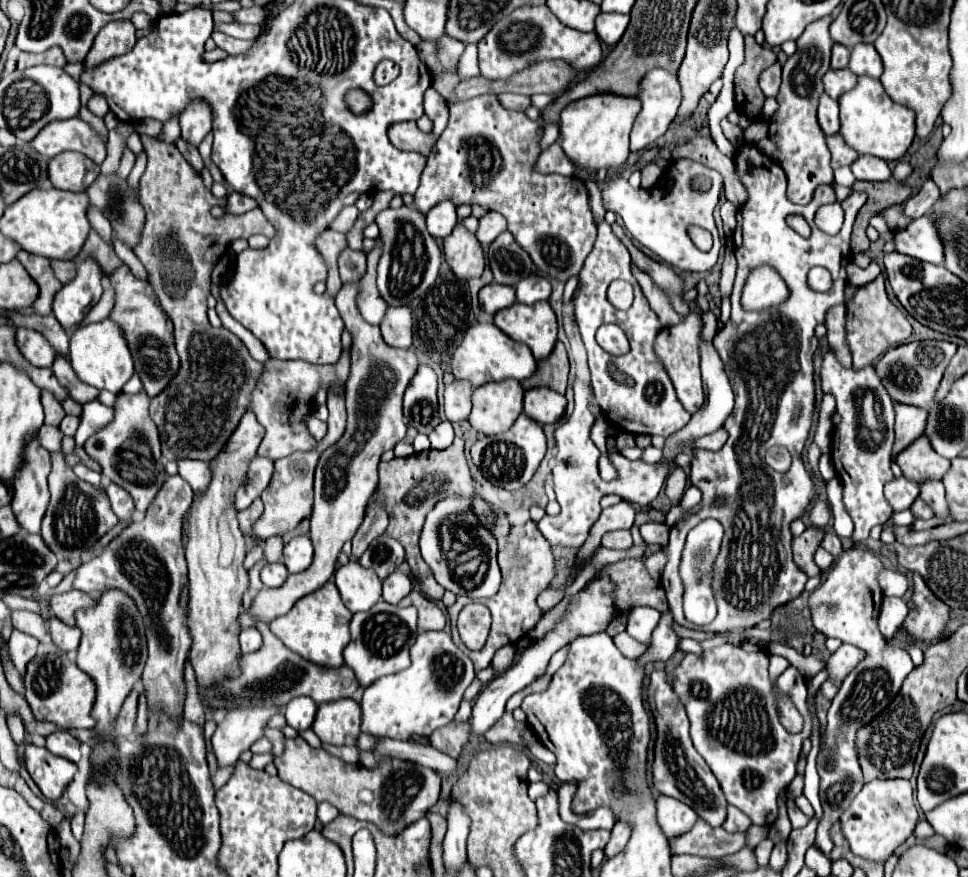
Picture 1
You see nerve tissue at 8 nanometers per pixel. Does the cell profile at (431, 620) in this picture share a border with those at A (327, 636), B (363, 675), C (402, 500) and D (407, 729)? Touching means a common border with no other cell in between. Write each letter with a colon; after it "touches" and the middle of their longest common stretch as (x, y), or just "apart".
A: apart
B: touches (417, 613)
C: touches (429, 597)
D: touches (432, 630)

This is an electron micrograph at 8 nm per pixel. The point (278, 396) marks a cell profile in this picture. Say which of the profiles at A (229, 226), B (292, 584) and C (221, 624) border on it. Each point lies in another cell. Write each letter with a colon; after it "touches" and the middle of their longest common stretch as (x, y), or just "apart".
A: touches (255, 386)
B: touches (349, 365)
C: touches (256, 418)

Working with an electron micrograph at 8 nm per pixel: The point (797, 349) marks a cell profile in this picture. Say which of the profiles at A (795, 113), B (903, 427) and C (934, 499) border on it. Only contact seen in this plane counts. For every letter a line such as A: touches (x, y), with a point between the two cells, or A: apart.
A: touches (786, 184)
B: apart
C: apart

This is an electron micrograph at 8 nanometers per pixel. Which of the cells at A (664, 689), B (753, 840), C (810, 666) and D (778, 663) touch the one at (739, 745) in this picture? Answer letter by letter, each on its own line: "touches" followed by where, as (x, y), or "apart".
A: touches (692, 740)
B: touches (760, 825)
C: touches (797, 670)
D: touches (770, 673)

